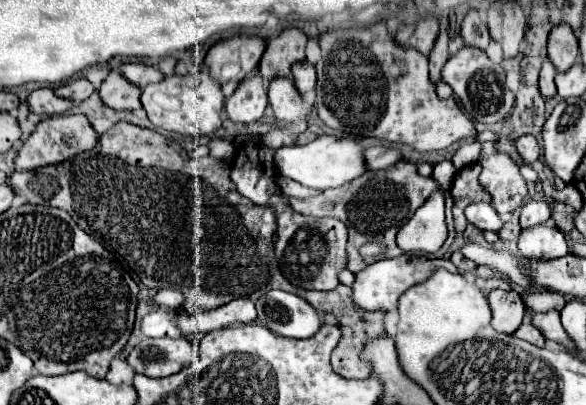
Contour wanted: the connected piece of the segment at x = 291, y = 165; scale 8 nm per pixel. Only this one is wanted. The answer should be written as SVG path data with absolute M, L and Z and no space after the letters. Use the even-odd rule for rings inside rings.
M321 135L307 145L281 147L275 153L275 165L283 177L289 177L293 181L299 181L305 187L315 187L315 189L339 187L343 183L361 177L367 171L363 147L353 139L337 137L337 135Z

